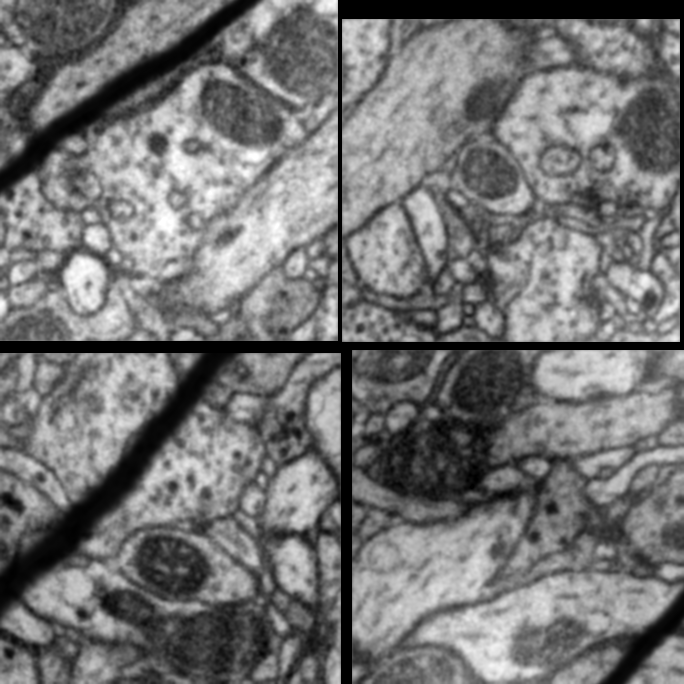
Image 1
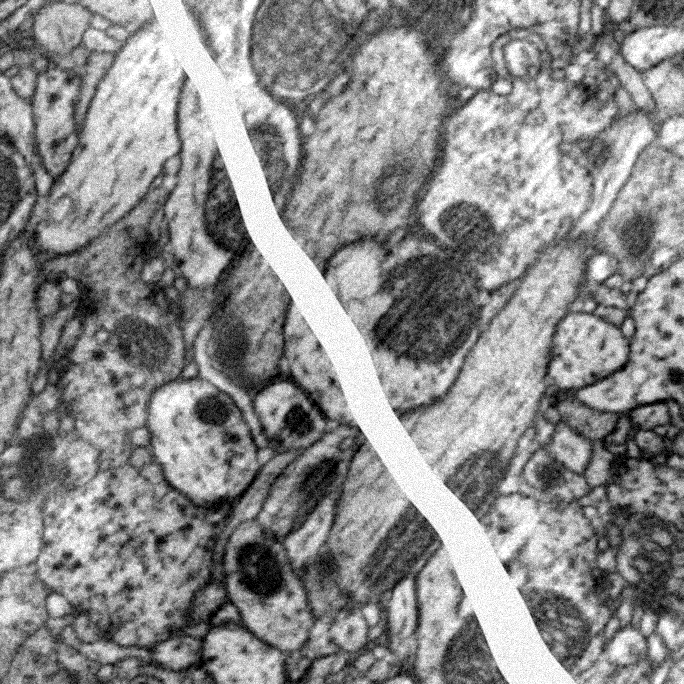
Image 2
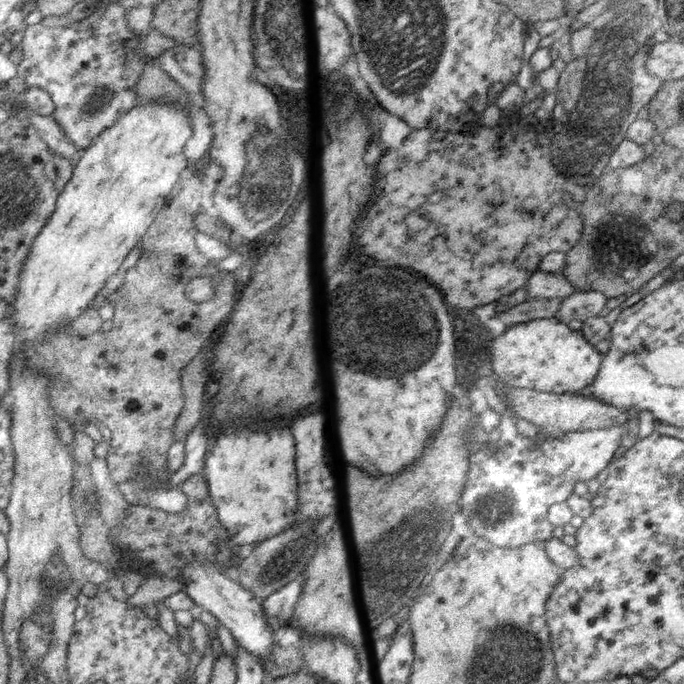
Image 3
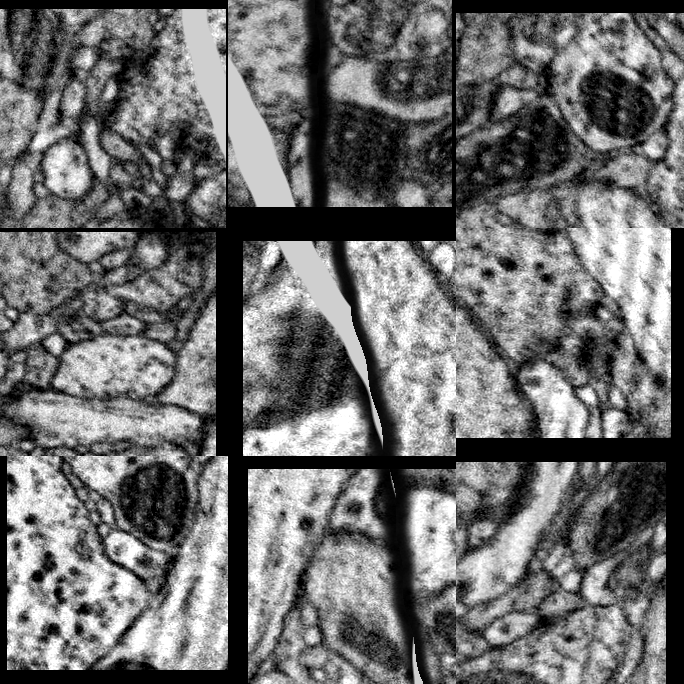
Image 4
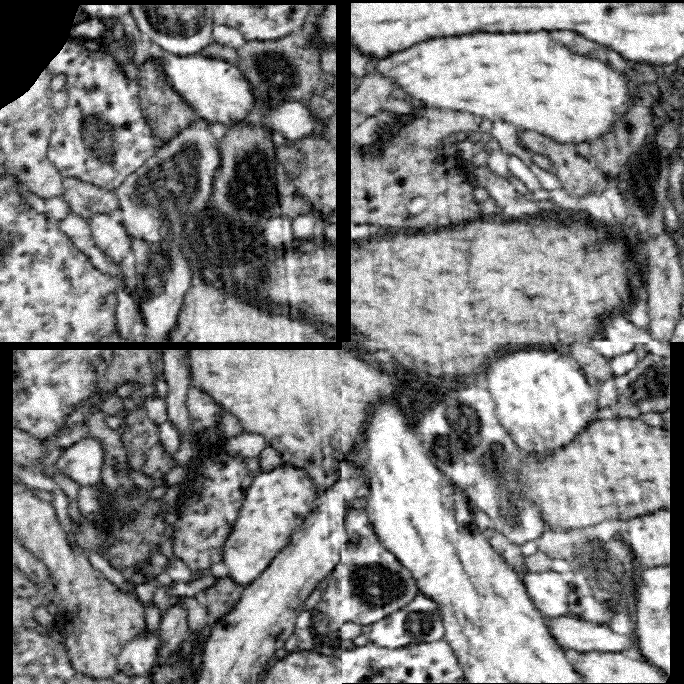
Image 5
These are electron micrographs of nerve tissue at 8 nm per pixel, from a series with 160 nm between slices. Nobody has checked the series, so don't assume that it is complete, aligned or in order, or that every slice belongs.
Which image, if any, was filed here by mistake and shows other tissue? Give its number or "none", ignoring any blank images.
none

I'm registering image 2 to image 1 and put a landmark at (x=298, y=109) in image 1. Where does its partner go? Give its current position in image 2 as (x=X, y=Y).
(x=475, y=287)

